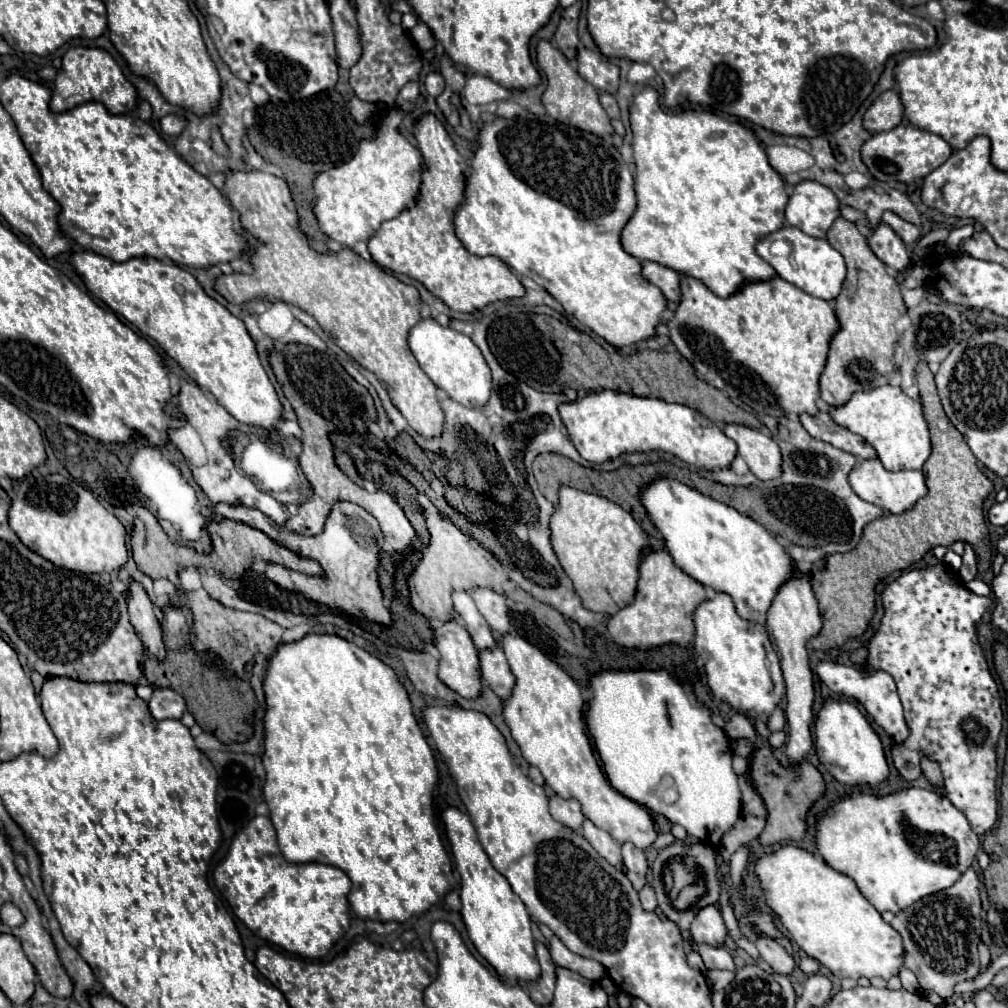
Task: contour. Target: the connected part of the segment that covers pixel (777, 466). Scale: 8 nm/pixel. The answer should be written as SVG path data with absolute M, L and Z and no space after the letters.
M725 424L721 430L725 436L735 440L739 456L743 456L757 478L771 480L781 474L781 452L769 434L741 424Z

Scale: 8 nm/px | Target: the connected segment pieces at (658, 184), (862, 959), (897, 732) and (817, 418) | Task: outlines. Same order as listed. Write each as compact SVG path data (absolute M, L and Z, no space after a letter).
M645 88L641 90L631 104L631 132L633 132L633 158L635 158L635 192L637 192L637 208L635 214L629 218L629 222L625 224L623 232L621 232L621 244L625 248L625 252L629 252L631 256L639 258L639 260L653 260L659 262L675 272L693 276L697 280L701 280L709 290L713 290L717 296L725 298L731 296L733 292L739 290L739 286L743 282L751 282L751 280L769 280L773 278L777 272L755 252L755 244L765 238L767 234L779 230L783 226L783 210L787 204L787 194L783 190L783 178L769 166L767 162L767 154L765 150L759 146L755 134L751 130L747 130L745 126L741 126L739 122L729 122L717 114L711 112L699 112L699 114L665 114L659 108L657 102L657 92L653 88Z
M785 844L755 860L755 876L759 878L765 904L789 930L797 946L827 966L837 978L881 976L889 980L903 966L899 932L881 918L849 876L833 870L825 860L793 844Z
M821 660L815 666L815 672L821 678L821 682L825 682L829 686L829 690L839 692L839 694L845 694L849 698L857 698L867 708L867 712L875 718L875 722L895 742L903 742L907 738L909 730L907 730L907 724L903 722L903 706L899 702L895 682L893 682L893 678L887 672L881 672L879 670L879 672L869 674L869 672L861 672L861 670L853 668L853 666L843 666L843 664L837 664L837 662L831 662L831 660Z
M819 410L815 416L801 414L799 420L801 420L803 428L817 440L823 440L823 442L827 442L839 450L845 450L861 460L875 456L875 450L861 436L849 432L843 426L833 424L833 420L829 418L829 414L825 410Z

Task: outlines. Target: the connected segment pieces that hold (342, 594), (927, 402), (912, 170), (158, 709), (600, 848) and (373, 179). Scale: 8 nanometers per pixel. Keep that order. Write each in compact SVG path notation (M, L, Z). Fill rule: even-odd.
M337 500L331 506L331 512L323 526L323 532L315 534L315 536L301 536L297 532L289 532L287 528L281 528L279 524L275 524L269 516L263 516L263 512L259 512L257 508L243 508L243 504L215 504L215 512L221 518L245 522L245 524L265 532L267 536L271 536L275 542L283 544L285 548L297 552L299 556L313 558L321 564L323 576L303 576L301 572L283 568L283 564L267 562L265 576L269 580L273 580L275 584L279 584L281 588L301 592L303 596L307 596L315 602L345 610L349 614L385 624L385 626L391 624L391 616L389 616L389 610L383 606L383 594L381 594L381 588L377 582L377 566L379 566L379 552L381 552L383 536L381 536L377 520L369 512L365 512L361 506L357 506L353 502Z
M917 364L915 368L919 396L923 404L923 416L931 432L931 456L923 466L927 480L927 496L915 502L915 514L883 514L879 520L871 520L863 528L859 544L845 554L831 554L825 558L823 568L817 570L817 580L813 590L819 600L823 628L811 638L811 646L819 650L829 650L845 644L853 636L861 636L875 612L875 584L893 570L907 568L911 562L919 560L931 546L951 546L955 540L969 542L979 556L979 570L985 572L991 562L991 542L989 530L983 518L983 500L993 490L991 480L977 468L977 460L963 440L961 432L947 420L933 374L927 364Z
M899 124L889 132L879 132L873 134L863 146L861 146L861 156L863 162L867 164L869 172L883 182L913 182L917 178L927 176L931 170L939 168L949 156L953 148L937 134L931 134L927 130L921 130L911 124Z
M157 688L149 700L149 710L155 720L175 718L179 720L185 712L185 698L171 688Z
M583 820L583 828L581 828L581 836L613 866L621 866L621 850L617 846L617 842L611 838L609 832L603 832L601 828L597 828L591 820Z
M390 108L378 127L377 138L363 140L349 162L321 172L313 180L313 214L319 220L319 228L343 246L367 240L381 222L395 218L415 202L423 158L421 152L399 134L398 126L403 116L400 108Z

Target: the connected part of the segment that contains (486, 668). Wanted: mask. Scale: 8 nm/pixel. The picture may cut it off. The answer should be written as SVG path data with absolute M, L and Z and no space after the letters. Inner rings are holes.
M499 646L479 650L479 672L483 682L499 696L507 698L513 688L513 674L509 670L507 658Z

